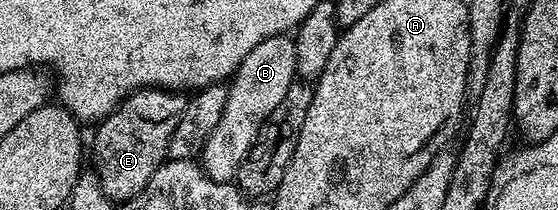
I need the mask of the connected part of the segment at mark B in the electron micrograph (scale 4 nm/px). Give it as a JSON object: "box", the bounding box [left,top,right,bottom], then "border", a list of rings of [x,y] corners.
{"box":[198,35,297,182],"border":[[[288,35],[262,39],[262,43],[258,43],[258,47],[254,47],[254,51],[246,55],[246,59],[242,59],[230,78],[222,119],[218,119],[218,127],[210,131],[210,139],[206,139],[198,158],[205,175],[215,181],[231,182],[235,178],[238,167],[252,150],[252,144],[256,141],[266,115],[270,115],[270,111],[278,107],[278,102],[297,77],[294,40]]]}

